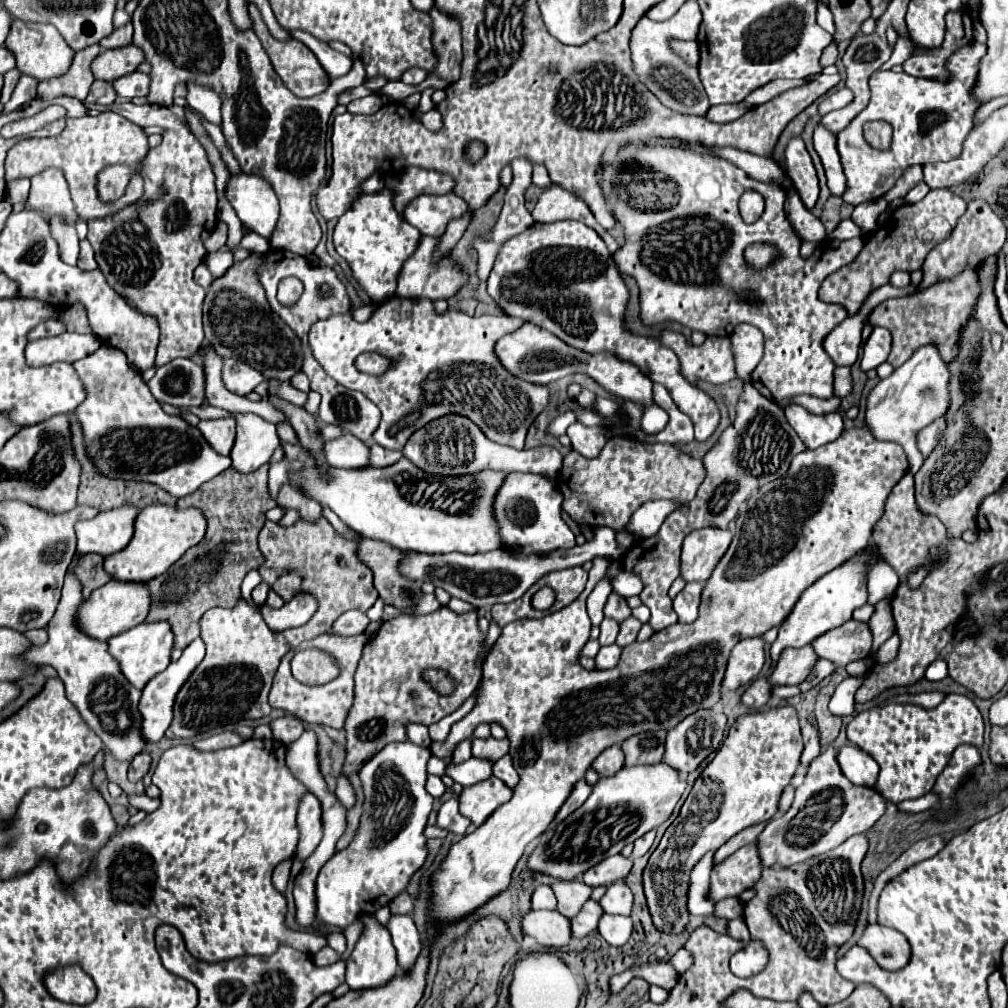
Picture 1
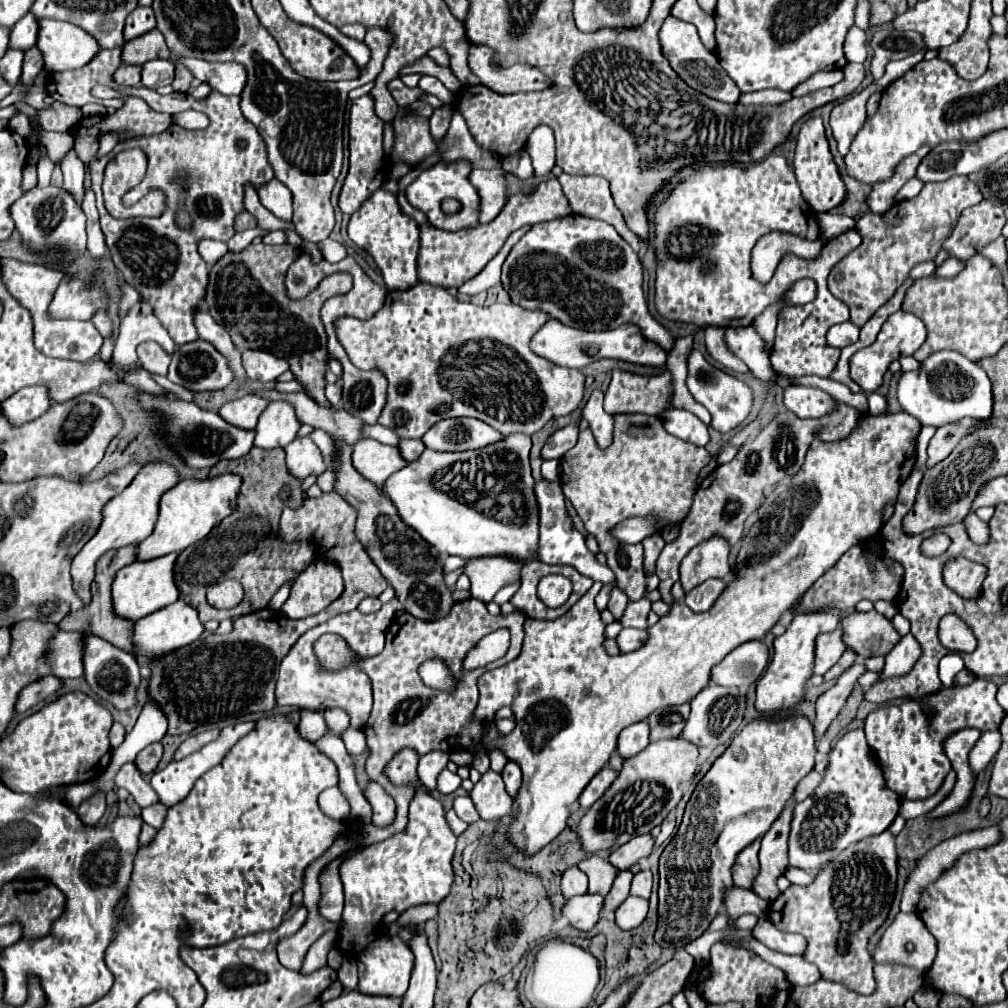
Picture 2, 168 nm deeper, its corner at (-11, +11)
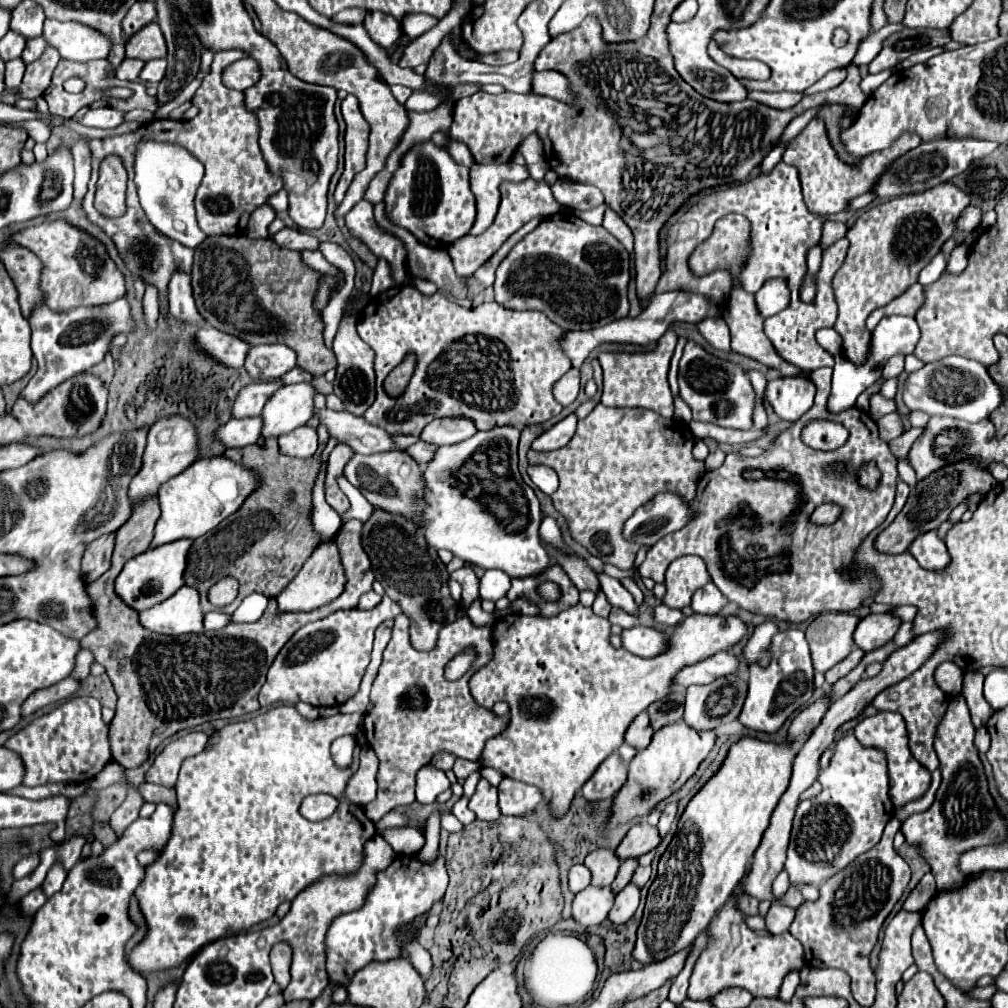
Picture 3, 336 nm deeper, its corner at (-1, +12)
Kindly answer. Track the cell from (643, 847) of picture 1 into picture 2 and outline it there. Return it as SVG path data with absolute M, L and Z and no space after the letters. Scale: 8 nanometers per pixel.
M672 812L664 819L660 825L661 831L655 839L655 847L661 846L667 839L673 836L676 830L676 817Z

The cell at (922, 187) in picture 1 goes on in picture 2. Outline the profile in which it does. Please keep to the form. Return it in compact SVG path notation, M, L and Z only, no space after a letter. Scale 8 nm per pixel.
M912 178L910 182L906 182L906 186L902 186L902 190L898 192L898 200L904 200L904 198L914 198L918 194L918 190L922 190L922 182L918 178Z

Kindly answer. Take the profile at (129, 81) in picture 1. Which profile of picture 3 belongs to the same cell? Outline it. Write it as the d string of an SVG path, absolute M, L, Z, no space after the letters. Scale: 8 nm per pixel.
M152 59L152 61L146 61L144 69L140 71L140 79L158 83L164 77L164 73L166 73L166 59Z

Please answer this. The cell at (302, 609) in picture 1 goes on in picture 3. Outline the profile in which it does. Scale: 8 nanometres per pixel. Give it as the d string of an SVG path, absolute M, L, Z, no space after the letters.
M322 541L316 551L306 559L300 573L282 589L282 593L276 597L280 611L312 611L322 607L324 603L336 599L344 591L344 569L340 563L338 549L334 541Z

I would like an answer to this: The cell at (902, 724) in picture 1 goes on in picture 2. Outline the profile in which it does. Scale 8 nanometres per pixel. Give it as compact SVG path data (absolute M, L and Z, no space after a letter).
M974 678L968 686L942 688L938 694L932 694L932 702L928 700L928 706L934 710L932 718L926 716L920 702L902 702L870 712L864 730L868 746L882 764L888 788L906 800L922 800L934 794L950 772L950 760L942 748L944 740L966 726L982 728L982 732L998 730L1006 712L996 702L996 688L988 678Z

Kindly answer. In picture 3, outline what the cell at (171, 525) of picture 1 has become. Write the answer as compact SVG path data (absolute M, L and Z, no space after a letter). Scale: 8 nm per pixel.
M210 457L194 461L184 473L166 481L160 491L160 519L156 521L154 539L150 547L160 547L178 539L198 539L200 535L214 529L222 519L240 509L248 493L256 487L256 475L242 465L236 465L224 457Z

